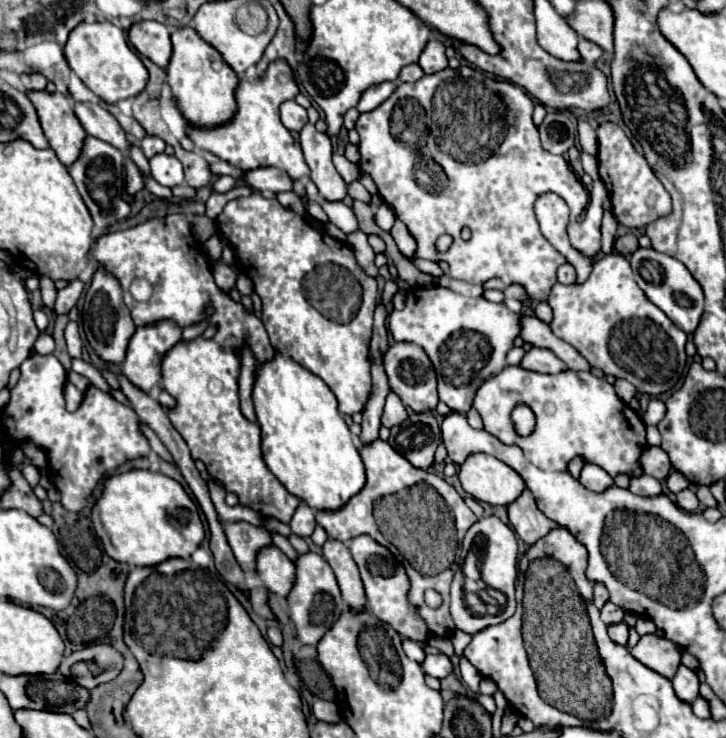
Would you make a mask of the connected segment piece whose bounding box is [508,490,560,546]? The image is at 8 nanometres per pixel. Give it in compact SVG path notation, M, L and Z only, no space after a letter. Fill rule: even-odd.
M524 490L518 500L514 500L508 506L508 518L514 528L514 532L522 538L524 544L536 544L542 536L548 534L548 530L560 528L554 524L554 520L548 520L536 506L530 490Z

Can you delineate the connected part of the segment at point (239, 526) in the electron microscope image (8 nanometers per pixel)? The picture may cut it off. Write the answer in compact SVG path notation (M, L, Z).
M224 522L224 532L236 560L256 574L254 560L258 556L258 548L272 544L272 536L262 526L252 526L248 522Z

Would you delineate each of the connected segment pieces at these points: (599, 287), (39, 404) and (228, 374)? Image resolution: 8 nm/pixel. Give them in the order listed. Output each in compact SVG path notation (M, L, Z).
M612 252L596 260L590 278L584 284L554 284L548 304L554 312L550 328L558 338L574 346L588 360L590 366L600 368L604 374L612 374L614 378L628 380L640 394L658 396L662 392L668 392L684 374L686 334L678 326L674 326L658 306L646 300L646 294L632 278L630 262L622 254Z
M34 354L30 358L26 358L20 364L20 380L10 392L10 402L2 408L2 424L4 424L4 428L8 432L8 438L12 442L32 438L36 444L46 448L48 462L50 462L52 484L60 490L64 508L70 510L70 512L78 512L80 508L84 508L92 488L100 482L100 478L106 472L112 472L116 466L120 466L122 462L130 460L130 458L146 456L150 452L150 444L142 436L142 432L138 430L136 412L128 406L122 406L110 394L106 394L106 392L102 392L94 386L90 386L86 390L80 408L76 412L68 412L63 393L66 381L67 372L54 354L48 354L48 356Z
M196 338L192 342L178 342L162 362L162 386L176 400L176 406L168 408L166 414L186 440L192 460L202 460L210 476L218 480L226 492L234 492L242 506L252 508L260 516L288 524L300 500L286 492L264 464L260 428L256 422L246 420L240 410L238 376L240 358L220 348L214 340Z

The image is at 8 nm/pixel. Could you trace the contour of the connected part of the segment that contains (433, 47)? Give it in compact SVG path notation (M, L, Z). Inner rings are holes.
M430 40L426 44L426 48L422 50L418 64L424 70L424 74L434 74L434 72L444 70L448 66L448 58L444 54L444 44L438 40Z

